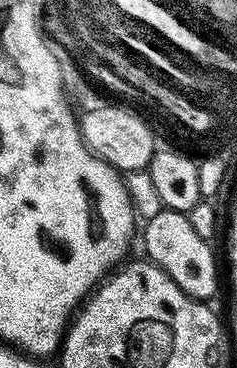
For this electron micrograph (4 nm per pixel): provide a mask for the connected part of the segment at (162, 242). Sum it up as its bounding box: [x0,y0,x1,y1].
[142,207,218,302]

